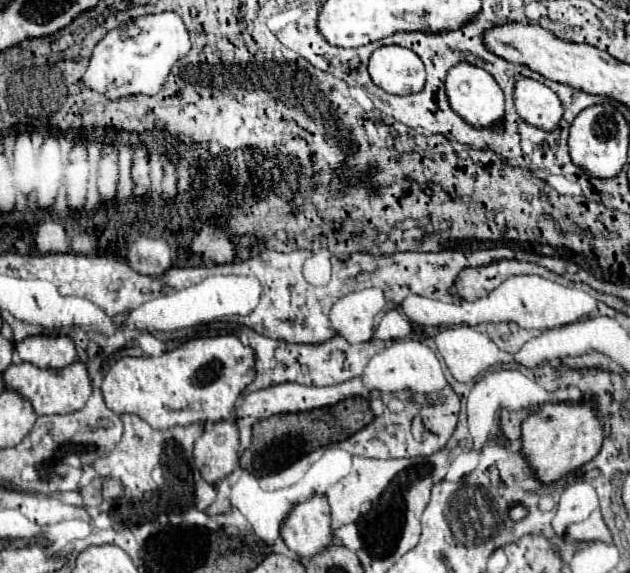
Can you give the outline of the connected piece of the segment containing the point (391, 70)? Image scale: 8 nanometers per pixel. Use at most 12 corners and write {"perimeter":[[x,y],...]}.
{"perimeter":[[403,46],[371,54],[371,80],[389,94],[423,90],[425,66]]}

